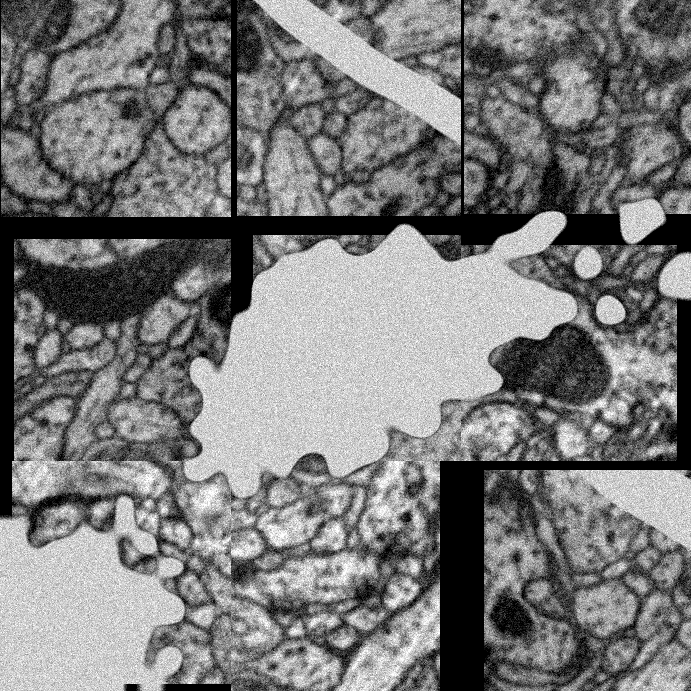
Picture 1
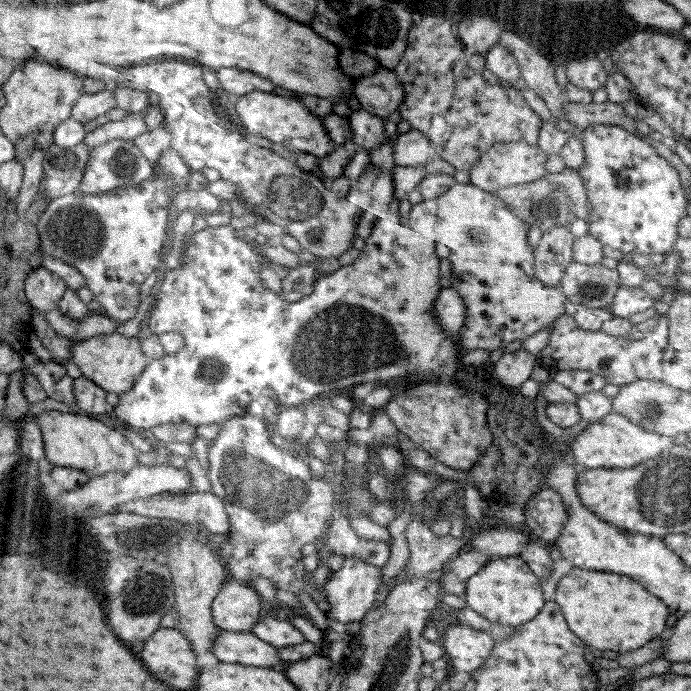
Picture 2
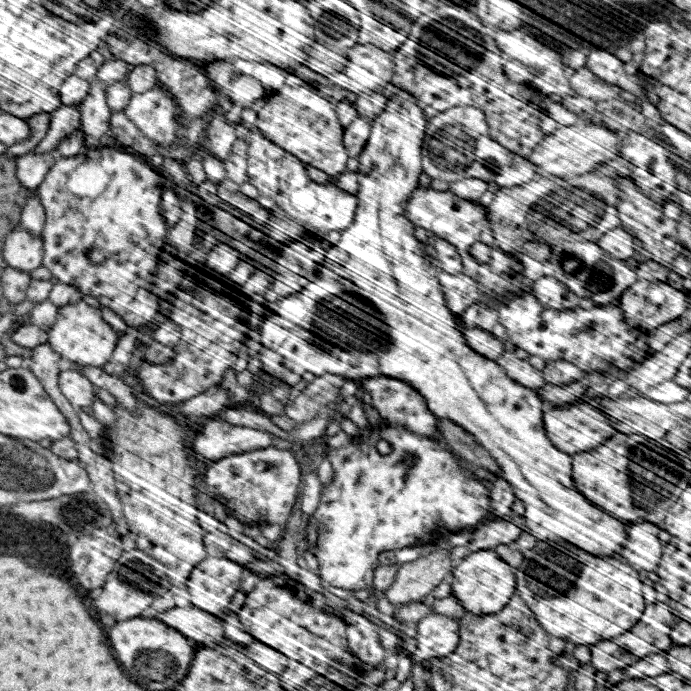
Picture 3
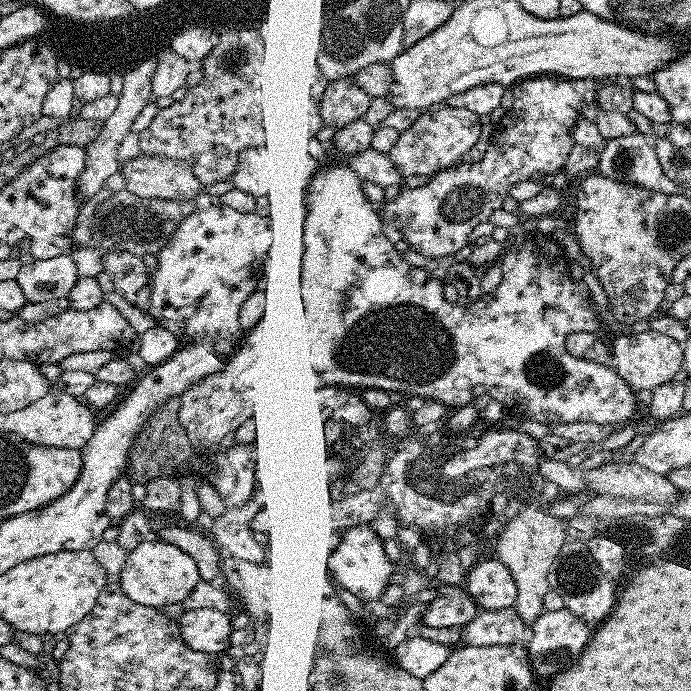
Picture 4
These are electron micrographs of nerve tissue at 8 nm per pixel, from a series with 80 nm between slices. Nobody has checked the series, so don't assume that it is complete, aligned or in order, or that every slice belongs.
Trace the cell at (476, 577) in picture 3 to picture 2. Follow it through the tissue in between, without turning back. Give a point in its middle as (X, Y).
(504, 591)

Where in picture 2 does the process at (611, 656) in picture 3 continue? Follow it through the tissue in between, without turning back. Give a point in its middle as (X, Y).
(690, 639)

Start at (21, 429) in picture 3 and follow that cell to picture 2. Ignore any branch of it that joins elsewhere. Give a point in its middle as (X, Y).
(74, 440)

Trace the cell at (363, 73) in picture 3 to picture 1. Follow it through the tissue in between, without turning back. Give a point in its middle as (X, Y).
(302, 84)

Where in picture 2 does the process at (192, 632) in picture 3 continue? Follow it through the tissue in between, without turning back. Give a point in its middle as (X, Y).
(248, 650)

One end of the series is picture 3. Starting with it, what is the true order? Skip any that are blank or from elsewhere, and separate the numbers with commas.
3, 1, 4, 2

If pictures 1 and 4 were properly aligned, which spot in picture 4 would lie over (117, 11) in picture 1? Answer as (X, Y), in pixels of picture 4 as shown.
(73, 473)

